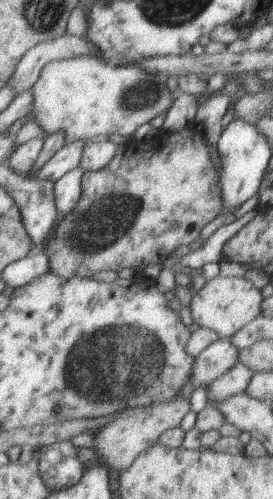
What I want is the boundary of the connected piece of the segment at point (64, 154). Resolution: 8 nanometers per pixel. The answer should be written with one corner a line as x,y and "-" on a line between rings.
75,141
61,147
44,165
33,175
30,170
27,176
31,180
43,179
55,182
64,174
80,166
86,141

